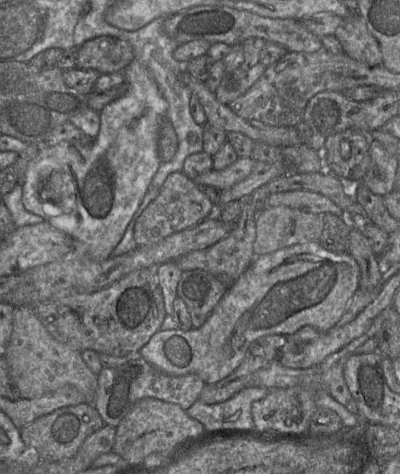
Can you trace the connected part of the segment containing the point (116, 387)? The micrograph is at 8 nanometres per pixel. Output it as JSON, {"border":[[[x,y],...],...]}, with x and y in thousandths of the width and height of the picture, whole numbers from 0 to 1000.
{"border":[[[350,753],[293,774],[255,776],[243,791],[243,835],[235,857],[263,895],[293,901],[335,852],[358,840],[378,838],[435,850],[465,867],[498,842],[510,814],[510,804],[485,787],[428,793],[393,781]]]}

